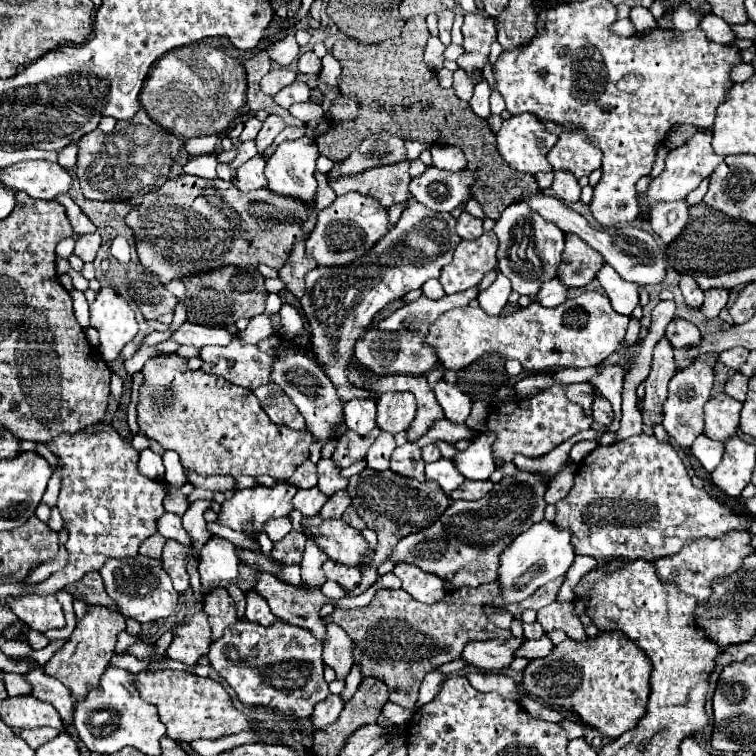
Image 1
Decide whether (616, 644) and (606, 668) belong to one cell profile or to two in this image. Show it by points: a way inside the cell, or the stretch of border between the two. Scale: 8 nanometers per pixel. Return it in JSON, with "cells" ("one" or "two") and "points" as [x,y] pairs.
{"cells":"one","points":[[603,655]]}

